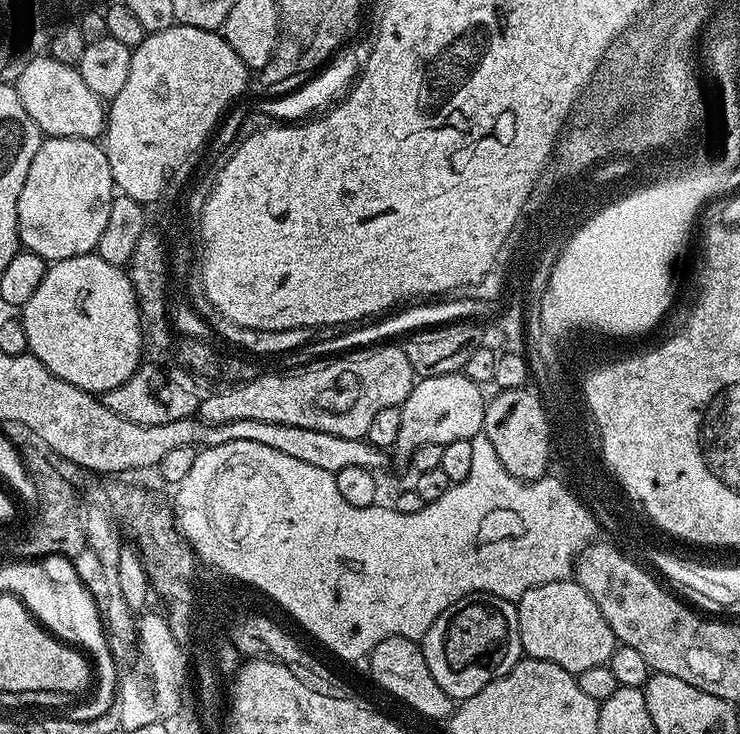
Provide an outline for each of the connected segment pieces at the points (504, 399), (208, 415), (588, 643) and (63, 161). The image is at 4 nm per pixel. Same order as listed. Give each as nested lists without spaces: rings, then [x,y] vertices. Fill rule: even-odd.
[[[527,387],[497,391],[497,396],[487,401],[482,429],[482,434],[490,438],[490,446],[494,446],[494,454],[498,454],[498,462],[511,476],[525,482],[542,479],[553,454],[546,405],[535,391],[528,391]]]
[[[384,342],[333,359],[328,362],[333,364],[325,368],[312,366],[288,373],[265,371],[253,380],[229,383],[229,388],[220,388],[201,399],[199,419],[208,424],[221,424],[251,418],[254,422],[306,426],[306,430],[322,430],[326,434],[338,434],[338,438],[365,439],[378,410],[400,408],[418,379],[403,347],[394,345]]]
[[[572,578],[526,590],[516,604],[516,613],[525,653],[534,660],[554,662],[554,666],[573,674],[607,664],[618,643],[614,630],[602,618],[602,610],[598,610],[598,602]]]
[[[77,136],[41,139],[22,194],[18,194],[21,245],[49,262],[95,253],[98,238],[106,230],[106,218],[110,218],[113,195],[110,162],[96,140]]]

